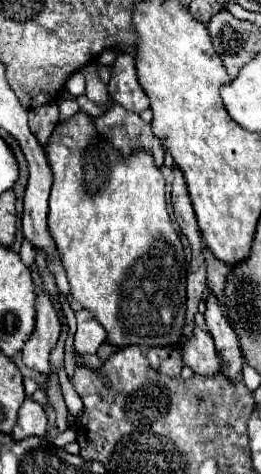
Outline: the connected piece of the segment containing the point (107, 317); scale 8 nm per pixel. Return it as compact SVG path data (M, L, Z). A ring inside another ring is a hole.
M79 111L59 123L47 141L47 159L55 181L49 199L49 231L61 251L71 297L93 311L113 345L175 345L185 323L187 261L165 203L165 179L147 149L127 157L97 131L89 113Z

